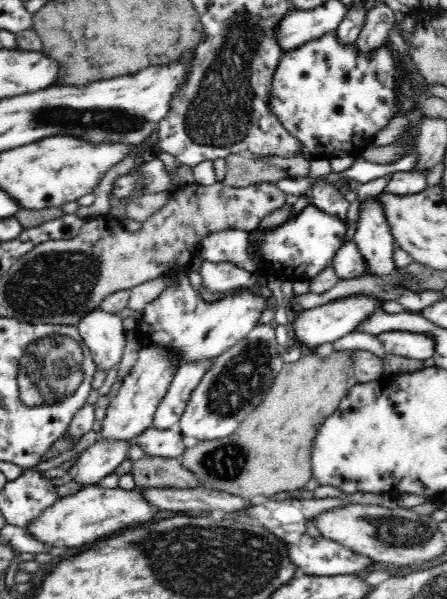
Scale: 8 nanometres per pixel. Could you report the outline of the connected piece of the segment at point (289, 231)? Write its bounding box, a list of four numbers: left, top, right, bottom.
[250,203,347,281]

